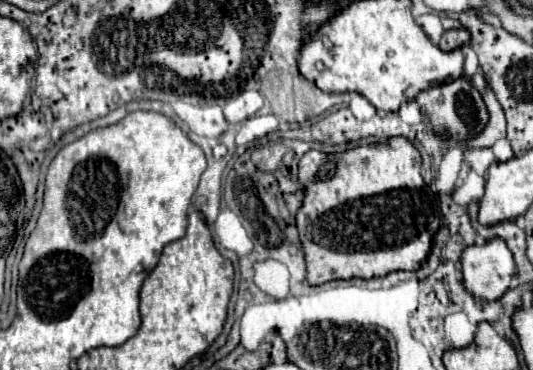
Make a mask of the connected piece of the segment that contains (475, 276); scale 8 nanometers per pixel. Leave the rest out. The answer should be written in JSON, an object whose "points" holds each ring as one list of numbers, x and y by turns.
{"points":[[500,237,486,241,484,245,470,245,462,253,464,287,474,299,498,301,510,287,510,279,516,273,510,249]]}

